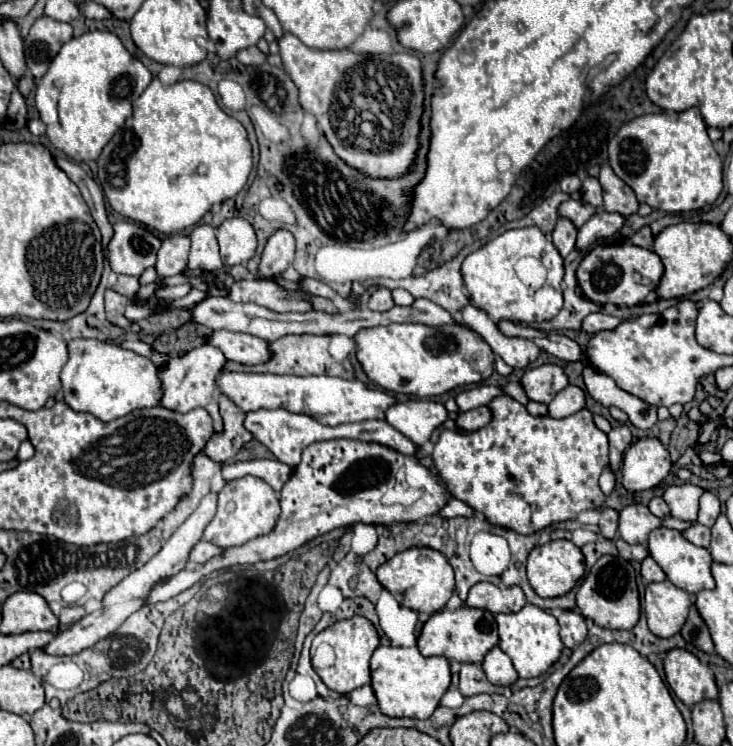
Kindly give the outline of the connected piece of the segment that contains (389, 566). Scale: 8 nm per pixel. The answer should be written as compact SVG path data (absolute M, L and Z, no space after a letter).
M409 548L395 554L377 570L377 578L395 596L395 600L399 600L399 604L425 614L441 610L455 590L453 568L449 566L447 558L433 548Z

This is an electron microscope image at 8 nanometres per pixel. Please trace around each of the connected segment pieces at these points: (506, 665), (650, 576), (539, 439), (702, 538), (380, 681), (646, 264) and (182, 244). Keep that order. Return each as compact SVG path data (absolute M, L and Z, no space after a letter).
M497 646L487 652L481 666L483 666L489 682L497 684L497 686L509 686L519 678L519 674L515 672L515 668L511 664L511 658L505 652L501 652Z
M647 556L641 562L641 576L645 582L661 582L665 578L665 572L659 568L659 564L651 556Z
M511 396L491 400L489 408L493 412L493 420L487 426L471 432L469 436L443 430L435 442L431 458L439 470L439 478L445 482L453 498L467 502L477 512L483 512L493 526L501 526L517 534L535 534L555 522L575 520L583 510L601 508L605 494L599 488L599 476L609 464L609 442L607 434L595 426L593 414L587 408L561 420L551 416L531 416L525 406Z
M695 522L691 528L683 530L683 536L685 536L689 542L693 542L695 546L703 546L703 548L709 548L711 530L709 530L707 526L703 526L703 524L697 524L697 522Z
M379 646L371 656L371 678L371 686L383 714L425 720L439 706L441 696L451 684L450 663L443 656L425 658L417 648Z
M615 244L615 246L595 246L579 264L577 268L577 282L583 290L583 294L597 302L597 304L607 304L613 302L615 306L637 306L645 300L645 296L657 288L659 278L663 274L663 264L659 260L659 256L651 250L639 248L635 244Z
M175 234L163 240L161 250L157 254L157 264L155 270L161 278L165 276L175 276L181 274L187 268L187 256L189 256L189 246L191 240L189 236Z

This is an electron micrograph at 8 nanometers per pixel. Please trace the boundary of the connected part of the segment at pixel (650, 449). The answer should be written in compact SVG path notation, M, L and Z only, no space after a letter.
M647 436L631 444L623 456L621 482L631 492L641 492L657 486L671 470L667 448L655 436Z

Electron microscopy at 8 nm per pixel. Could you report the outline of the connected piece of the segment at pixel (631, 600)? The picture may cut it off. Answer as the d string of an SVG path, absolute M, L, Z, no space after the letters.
M601 556L577 590L577 608L585 618L593 620L601 628L631 630L641 612L633 566L619 556Z

